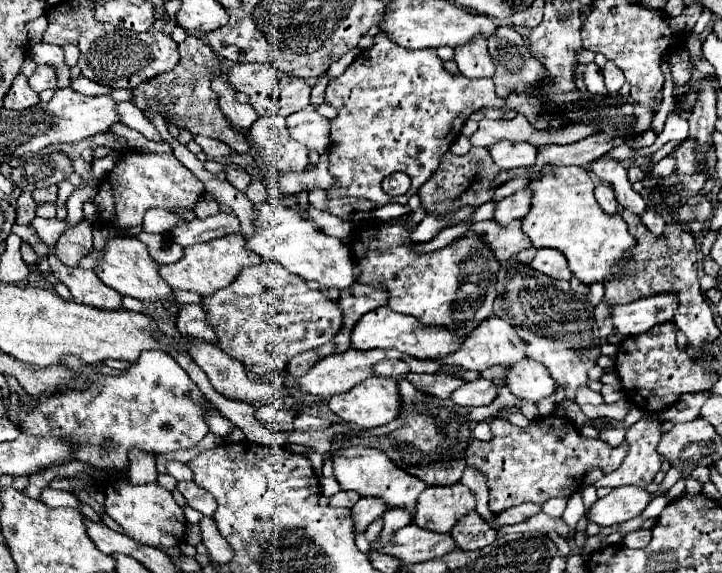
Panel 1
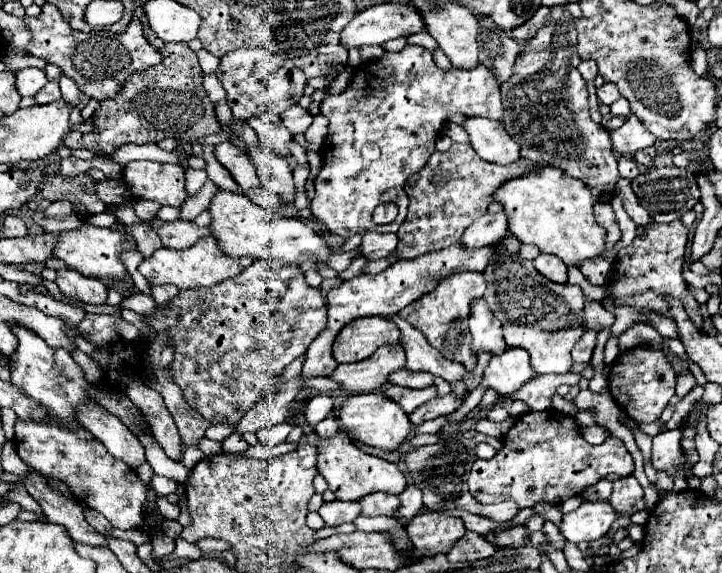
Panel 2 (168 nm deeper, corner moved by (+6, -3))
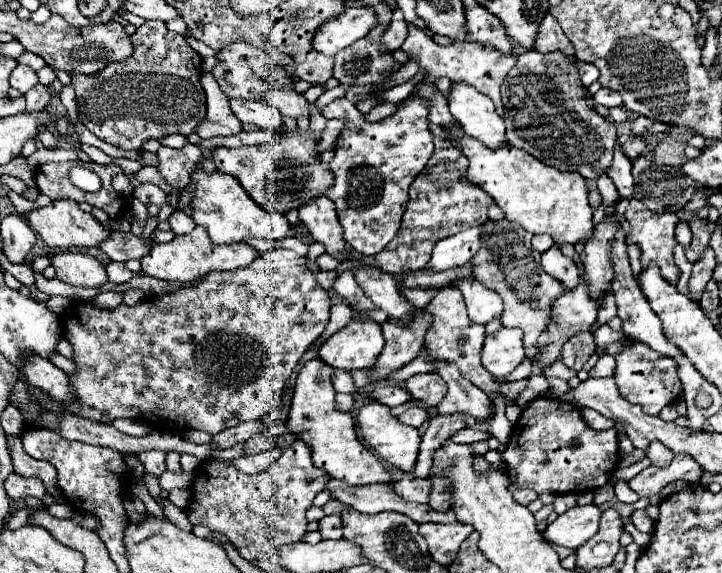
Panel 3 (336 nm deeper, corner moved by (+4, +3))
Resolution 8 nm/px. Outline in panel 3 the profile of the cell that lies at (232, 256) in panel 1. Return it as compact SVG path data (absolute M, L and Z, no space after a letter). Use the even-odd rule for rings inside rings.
M196 225L192 233L188 235L176 235L170 243L158 243L152 245L152 249L140 259L142 261L142 273L162 279L162 281L194 281L202 275L208 275L210 271L232 271L238 267L250 265L258 257L256 249L248 243L238 245L214 245L202 225Z

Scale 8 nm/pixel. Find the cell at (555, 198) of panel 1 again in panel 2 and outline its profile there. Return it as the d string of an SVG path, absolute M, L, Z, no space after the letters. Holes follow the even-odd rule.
M544 167L532 175L510 179L496 191L494 199L508 211L510 233L520 243L532 243L542 253L560 257L568 267L600 255L606 247L606 231L594 221L592 191L576 177L568 177L556 167Z

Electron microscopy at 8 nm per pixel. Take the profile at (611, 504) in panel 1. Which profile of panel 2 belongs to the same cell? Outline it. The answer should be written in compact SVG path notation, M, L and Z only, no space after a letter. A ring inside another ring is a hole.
M584 501L576 511L562 517L560 533L566 541L596 541L604 537L616 519L616 511L608 501L588 503Z

